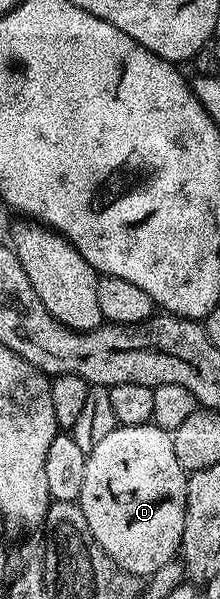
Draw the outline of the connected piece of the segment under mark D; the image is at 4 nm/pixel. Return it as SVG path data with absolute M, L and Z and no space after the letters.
M119 425L87 454L84 486L80 489L77 503L84 509L84 517L88 517L88 529L104 553L108 553L108 557L112 557L112 561L116 561L116 565L128 573L149 577L156 573L156 569L160 569L160 565L168 565L179 554L186 516L187 478L187 471L182 468L180 461L176 461L171 432L153 425Z

